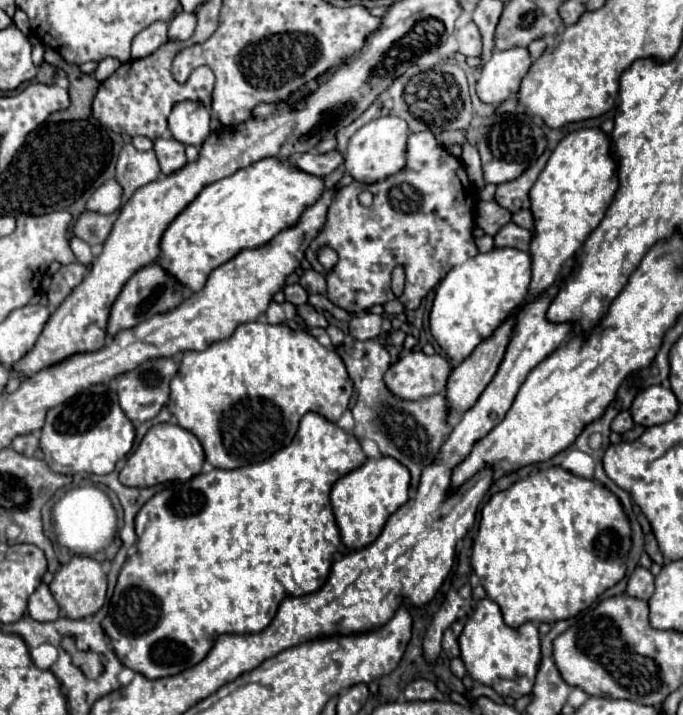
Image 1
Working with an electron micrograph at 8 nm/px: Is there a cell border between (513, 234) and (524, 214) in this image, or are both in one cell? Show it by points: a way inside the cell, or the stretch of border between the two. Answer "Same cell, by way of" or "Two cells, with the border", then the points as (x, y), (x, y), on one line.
Two cells, with the border (512, 222), (515, 222), (517, 225), (519, 225), (519, 227), (524, 227), (525, 229), (532, 231), (533, 233)

